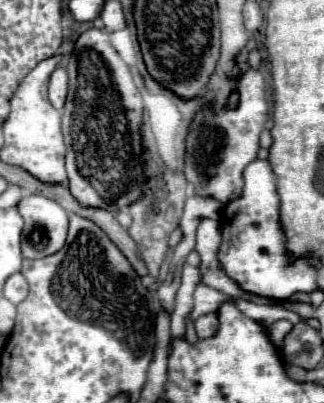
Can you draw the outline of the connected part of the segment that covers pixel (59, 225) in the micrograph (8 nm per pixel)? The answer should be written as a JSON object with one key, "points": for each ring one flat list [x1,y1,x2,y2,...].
{"points":[[28,194,18,204,24,218,22,256,46,258,62,250,68,236,68,212,40,194]]}

